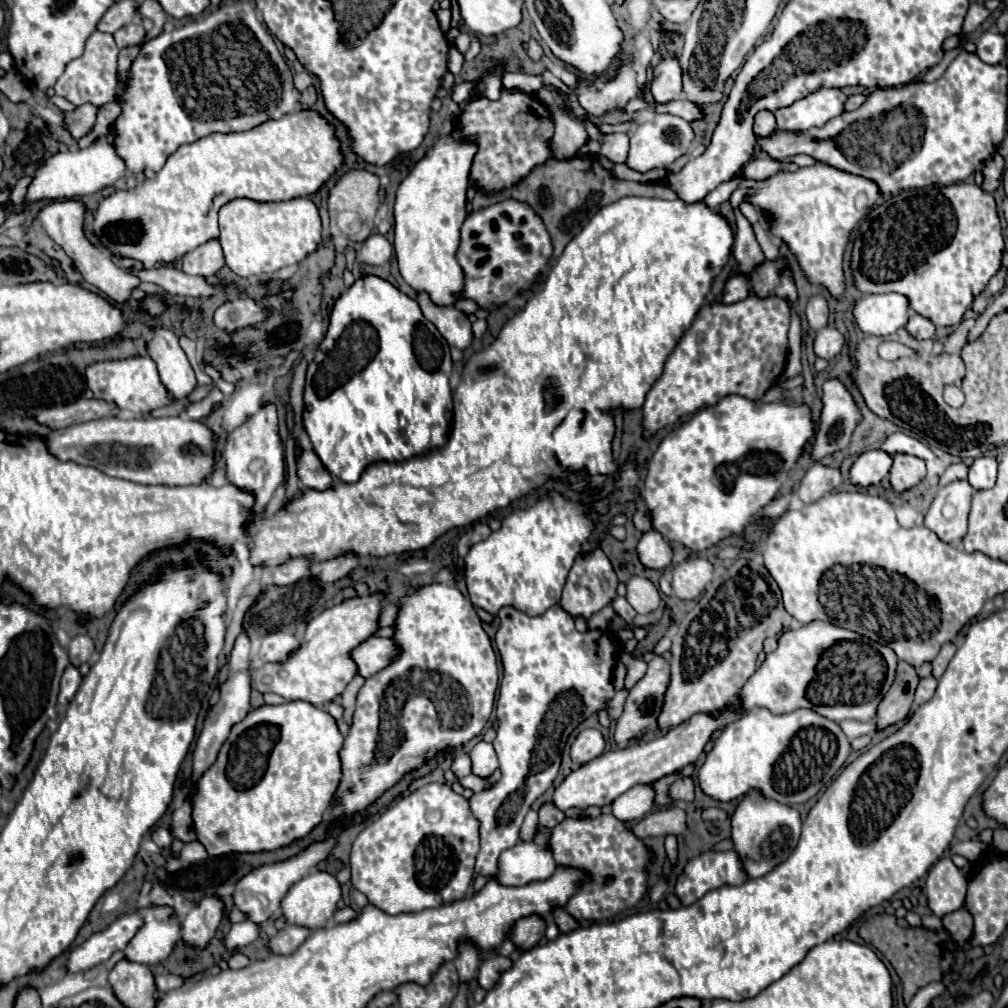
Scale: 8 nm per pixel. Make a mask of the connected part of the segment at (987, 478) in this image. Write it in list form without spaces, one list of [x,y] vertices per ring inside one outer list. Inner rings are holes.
[[[982,456],[976,458],[968,472],[968,482],[974,490],[986,490],[996,484],[996,460]]]

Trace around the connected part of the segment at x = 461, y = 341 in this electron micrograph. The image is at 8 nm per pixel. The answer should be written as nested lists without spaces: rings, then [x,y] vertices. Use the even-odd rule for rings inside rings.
[[[418,294],[418,304],[424,316],[438,328],[450,346],[464,350],[472,344],[470,320],[464,312],[456,310],[454,306],[436,306],[430,302],[428,294]]]

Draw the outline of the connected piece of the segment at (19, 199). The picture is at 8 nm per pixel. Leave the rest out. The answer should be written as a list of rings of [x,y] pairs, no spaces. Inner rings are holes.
[[[24,176],[24,178],[20,178],[20,180],[12,186],[10,200],[15,206],[20,205],[24,201],[28,188],[28,180],[32,180],[32,176]]]

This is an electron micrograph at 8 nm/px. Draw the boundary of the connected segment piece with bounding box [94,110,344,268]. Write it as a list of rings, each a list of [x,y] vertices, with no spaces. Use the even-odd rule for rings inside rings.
[[[300,110],[280,120],[268,120],[258,124],[248,132],[238,134],[210,134],[192,144],[180,146],[164,164],[164,168],[154,176],[146,178],[140,186],[132,190],[118,190],[112,196],[104,198],[94,214],[94,230],[110,230],[110,242],[104,244],[106,238],[102,232],[94,232],[98,238],[98,246],[110,252],[136,258],[146,268],[156,268],[160,264],[170,264],[172,260],[184,256],[196,246],[204,244],[210,238],[218,238],[218,210],[234,200],[234,198],[252,198],[260,202],[282,202],[298,196],[310,196],[318,192],[344,164],[344,156],[340,152],[340,142],[336,138],[336,130],[322,118],[316,110]]]

